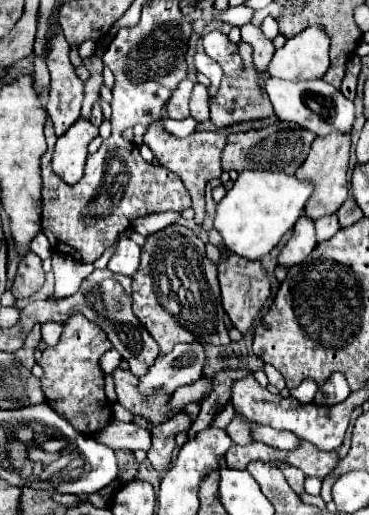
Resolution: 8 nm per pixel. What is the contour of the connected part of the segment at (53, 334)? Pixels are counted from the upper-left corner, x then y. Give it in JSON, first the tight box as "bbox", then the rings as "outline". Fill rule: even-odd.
{"bbox":[42,323,63,347],"outline":[[[44,323],[42,325],[42,339],[48,347],[56,345],[60,339],[63,326],[60,323]]]}

